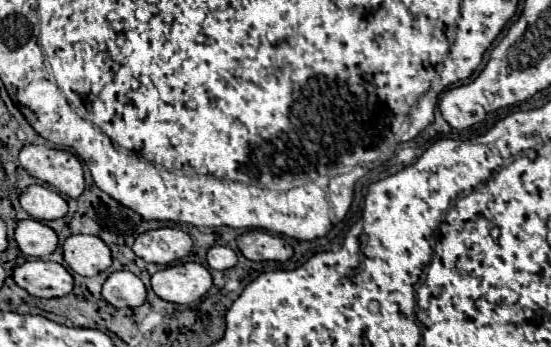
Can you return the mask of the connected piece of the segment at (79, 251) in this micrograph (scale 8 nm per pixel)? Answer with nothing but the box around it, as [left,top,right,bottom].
[64,236,112,276]

